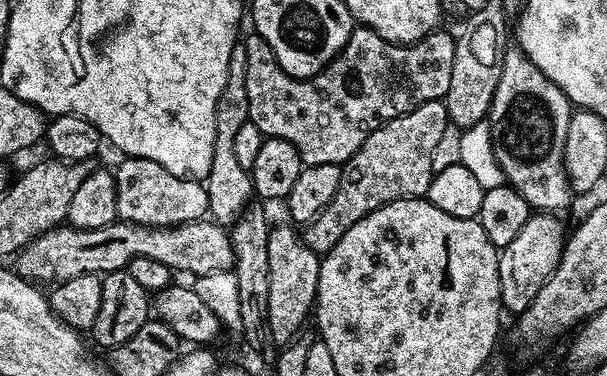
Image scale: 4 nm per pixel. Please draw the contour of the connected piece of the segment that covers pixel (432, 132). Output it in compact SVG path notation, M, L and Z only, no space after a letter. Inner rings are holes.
M435 98L382 124L374 132L370 132L370 136L366 136L362 148L358 148L358 152L354 152L354 156L350 156L347 162L343 163L342 180L338 184L338 192L334 192L334 200L330 200L330 204L326 204L326 208L322 208L322 212L314 221L303 227L302 237L308 247L315 254L326 255L330 252L330 248L334 248L334 244L338 244L338 240L342 240L342 236L346 236L346 232L350 232L350 228L354 228L354 224L358 224L358 220L362 220L362 216L366 216L394 200L425 197L433 177L431 160L434 148L437 147L438 140L441 139L442 132L446 131L449 122L446 102Z

